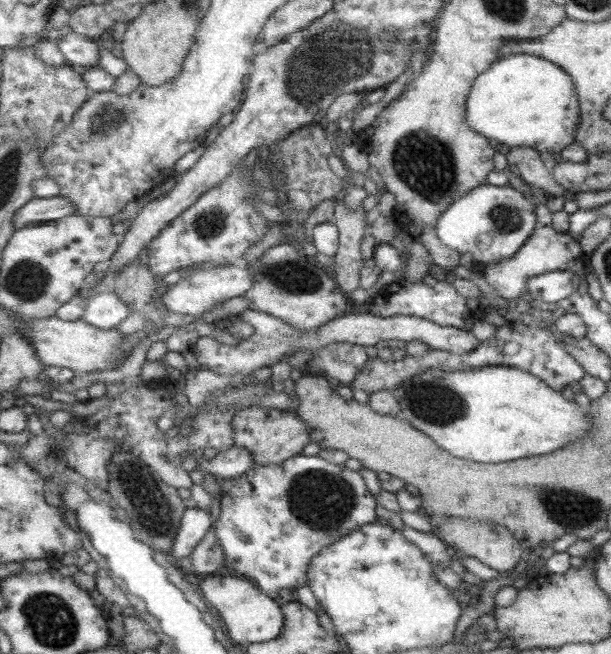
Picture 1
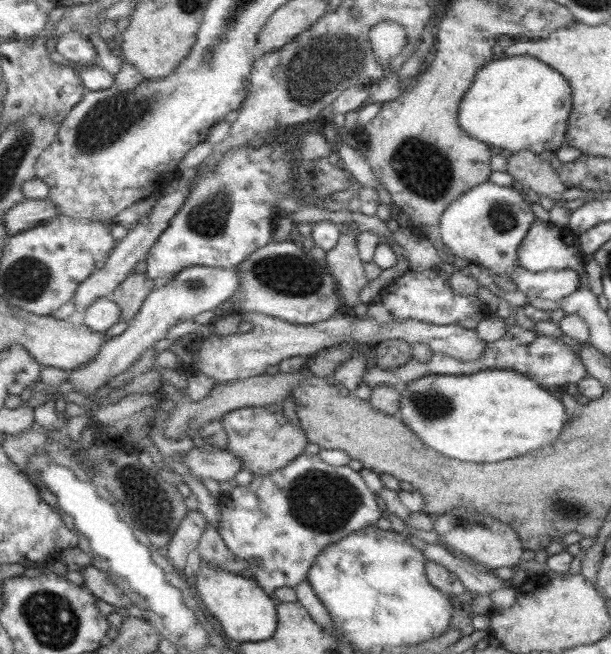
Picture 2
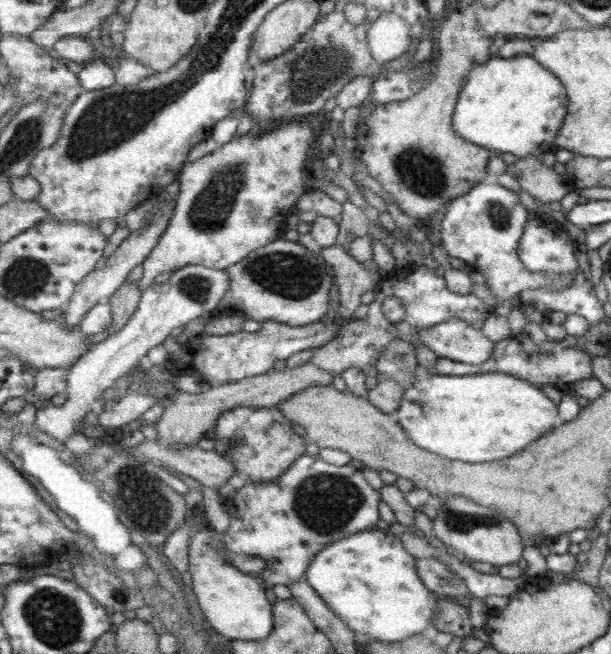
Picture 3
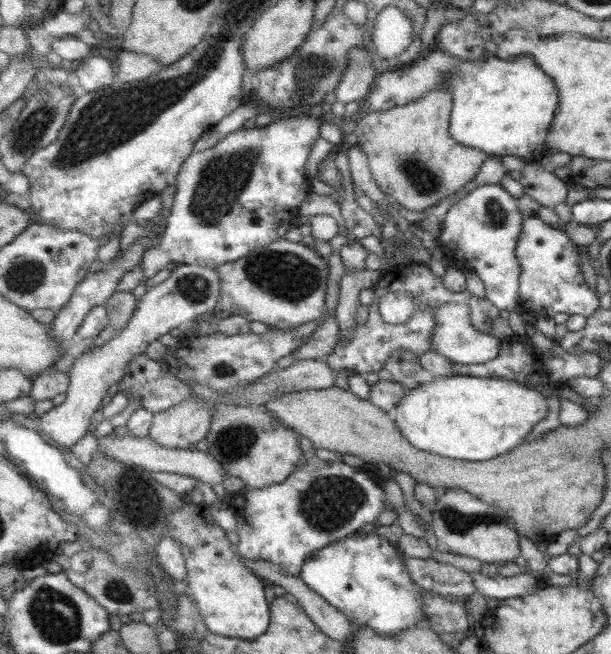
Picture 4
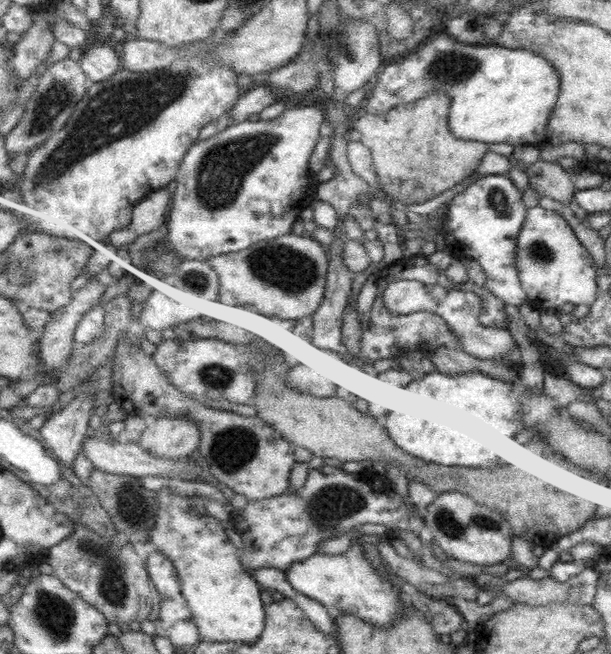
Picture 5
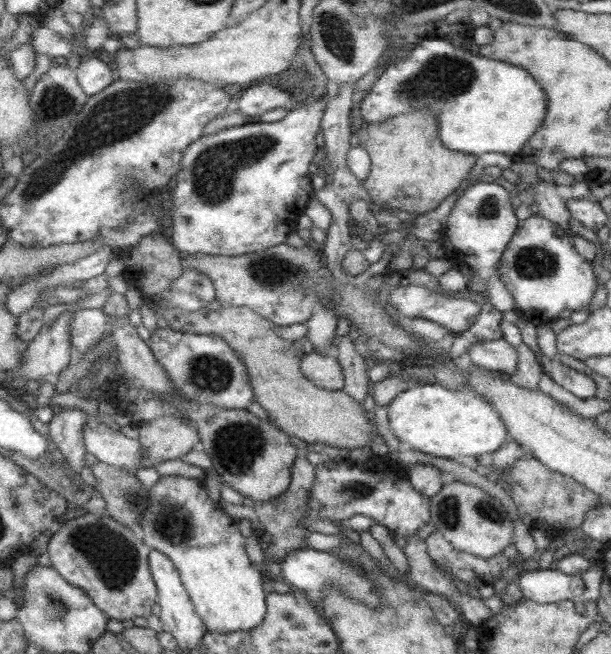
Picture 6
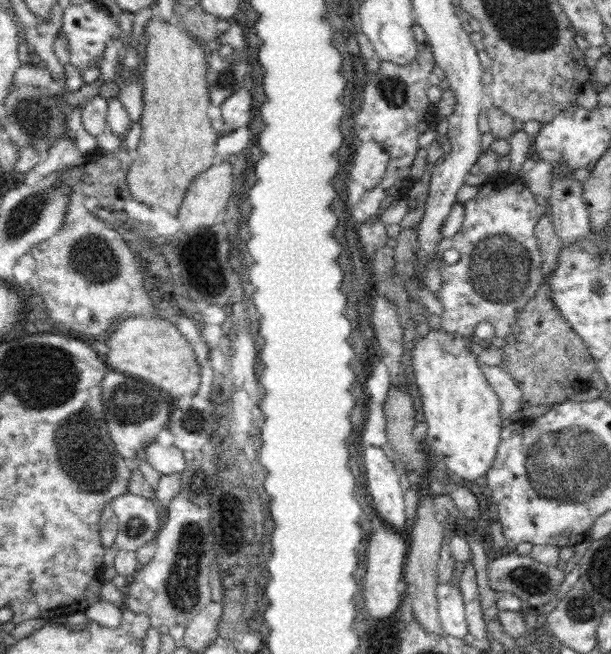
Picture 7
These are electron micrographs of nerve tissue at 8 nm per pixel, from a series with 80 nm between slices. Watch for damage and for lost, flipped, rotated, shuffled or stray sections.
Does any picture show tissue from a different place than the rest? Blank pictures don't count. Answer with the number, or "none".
7

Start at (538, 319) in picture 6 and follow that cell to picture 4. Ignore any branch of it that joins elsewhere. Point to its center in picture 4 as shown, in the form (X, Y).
(551, 282)

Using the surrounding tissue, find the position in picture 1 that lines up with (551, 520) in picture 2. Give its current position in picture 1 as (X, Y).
(551, 520)

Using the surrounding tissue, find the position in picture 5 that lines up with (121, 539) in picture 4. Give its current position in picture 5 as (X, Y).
(118, 545)

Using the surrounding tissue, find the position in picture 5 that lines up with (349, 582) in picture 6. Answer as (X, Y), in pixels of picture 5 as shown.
(346, 587)

